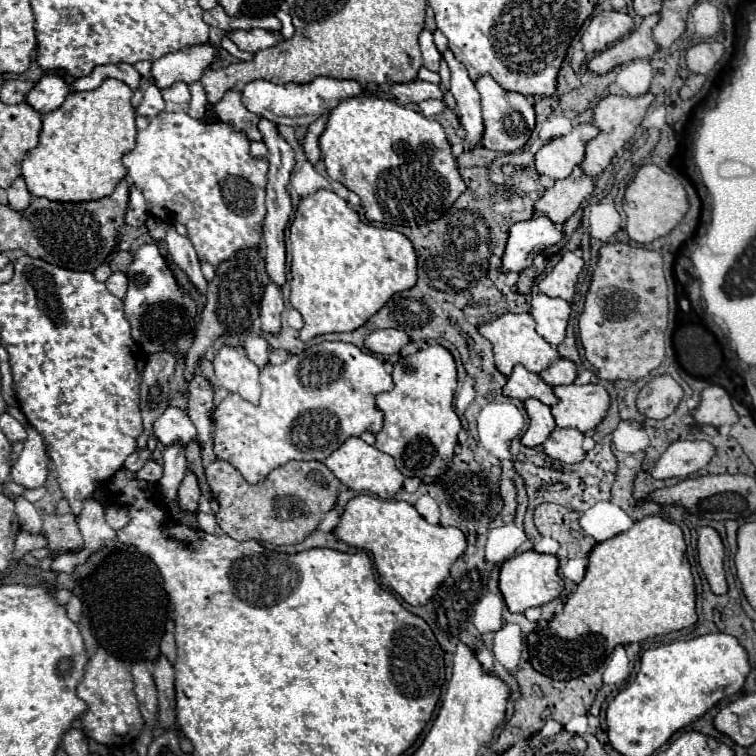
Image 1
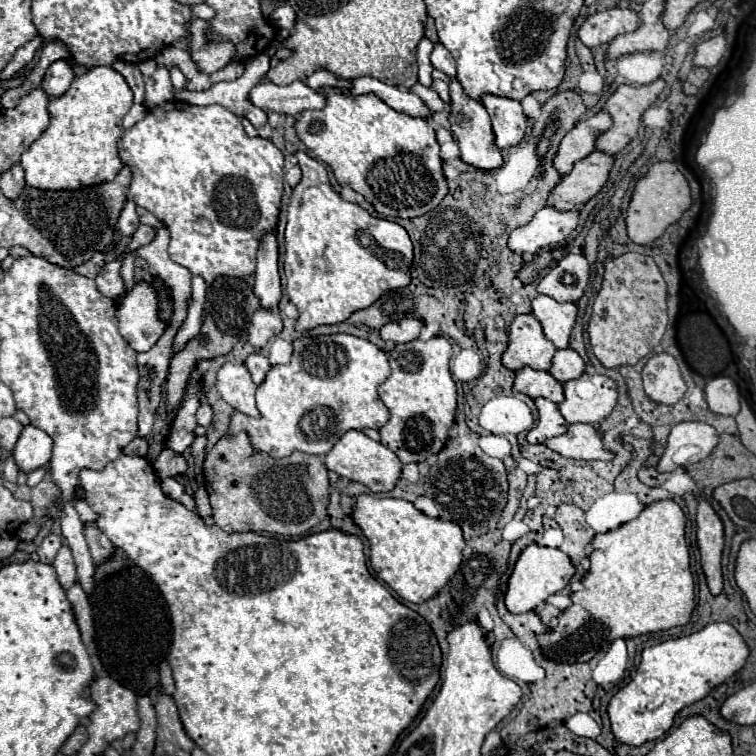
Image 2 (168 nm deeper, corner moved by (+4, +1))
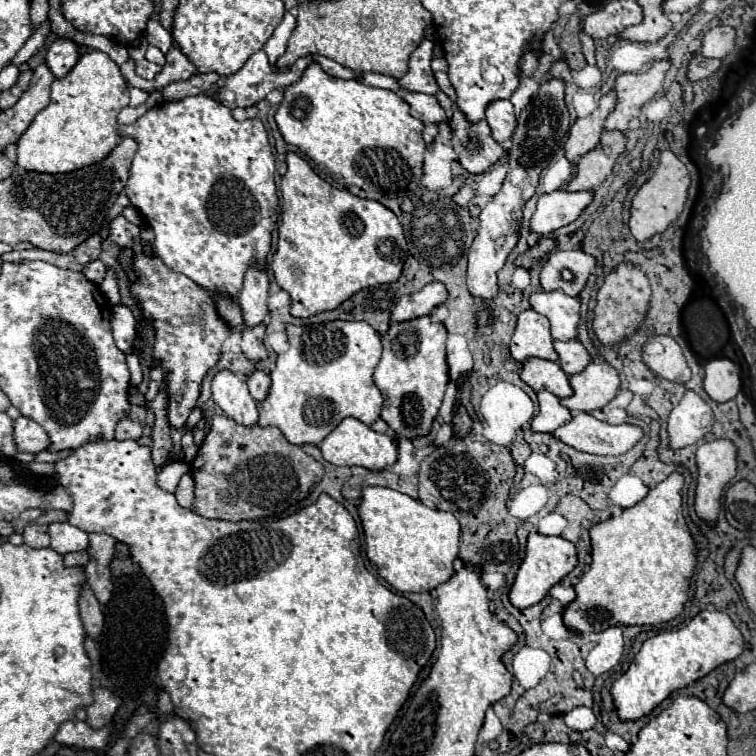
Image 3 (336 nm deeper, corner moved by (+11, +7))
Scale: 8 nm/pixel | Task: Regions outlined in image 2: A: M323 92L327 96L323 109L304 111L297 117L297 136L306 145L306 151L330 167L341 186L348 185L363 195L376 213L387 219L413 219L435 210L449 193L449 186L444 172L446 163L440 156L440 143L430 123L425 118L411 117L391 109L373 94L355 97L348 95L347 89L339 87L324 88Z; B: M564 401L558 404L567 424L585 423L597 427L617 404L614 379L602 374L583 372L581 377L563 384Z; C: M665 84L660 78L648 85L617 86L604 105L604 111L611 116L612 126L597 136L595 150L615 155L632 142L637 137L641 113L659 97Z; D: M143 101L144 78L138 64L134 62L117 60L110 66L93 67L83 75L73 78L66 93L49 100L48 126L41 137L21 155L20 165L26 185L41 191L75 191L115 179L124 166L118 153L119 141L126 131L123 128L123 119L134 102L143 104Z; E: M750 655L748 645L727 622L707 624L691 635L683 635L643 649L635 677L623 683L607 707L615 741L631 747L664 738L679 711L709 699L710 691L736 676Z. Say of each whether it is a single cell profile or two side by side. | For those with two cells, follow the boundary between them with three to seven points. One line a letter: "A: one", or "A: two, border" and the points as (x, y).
A: one
B: one
C: one
D: two, border (109, 66), (114, 68), (123, 77), (133, 94), (134, 101)
E: one

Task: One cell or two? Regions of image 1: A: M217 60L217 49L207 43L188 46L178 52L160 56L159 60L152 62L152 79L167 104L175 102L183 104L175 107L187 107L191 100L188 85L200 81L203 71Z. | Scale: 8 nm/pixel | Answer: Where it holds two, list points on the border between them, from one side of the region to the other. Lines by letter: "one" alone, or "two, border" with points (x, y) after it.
A: two, border (188, 84), (178, 81), (160, 89)

